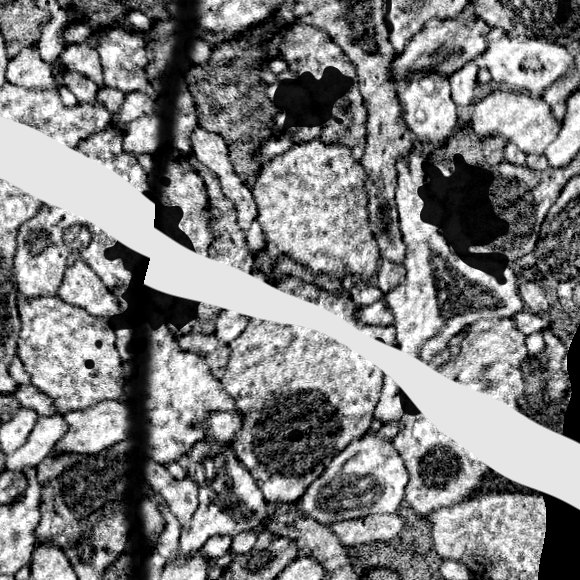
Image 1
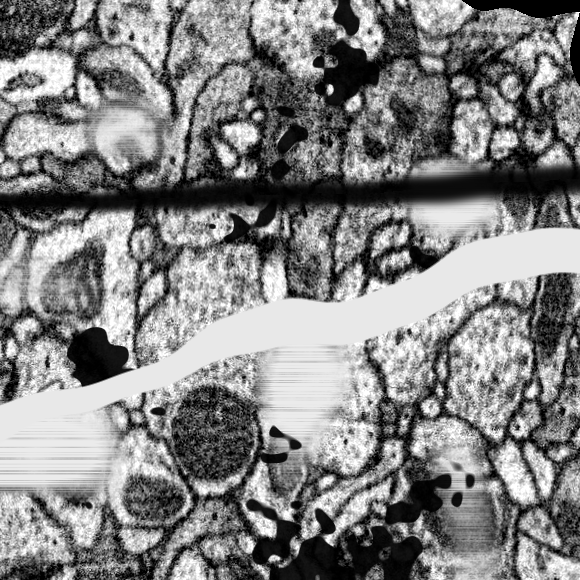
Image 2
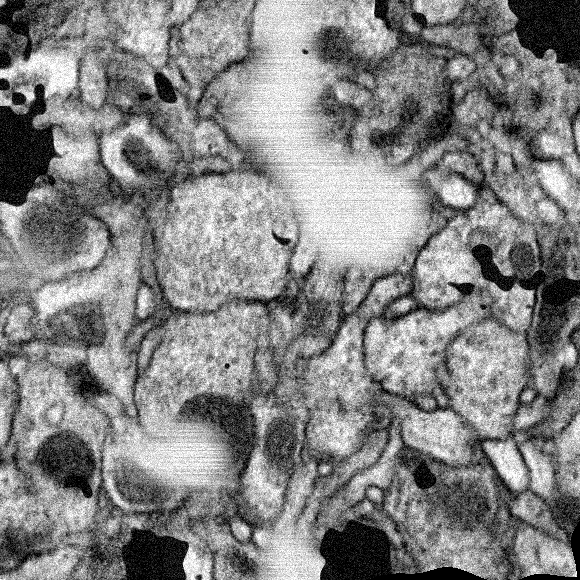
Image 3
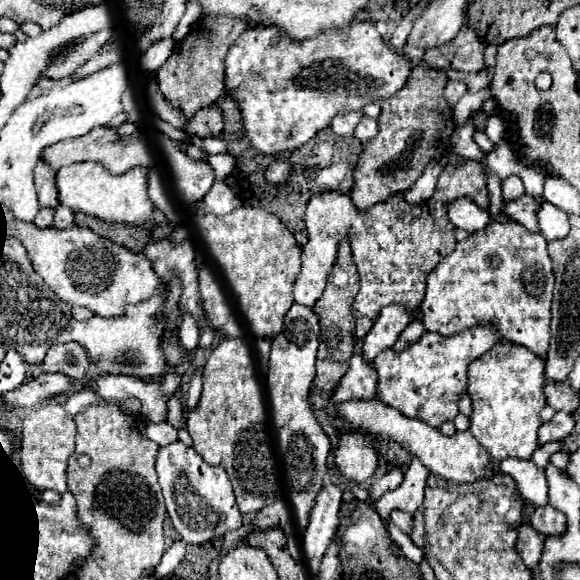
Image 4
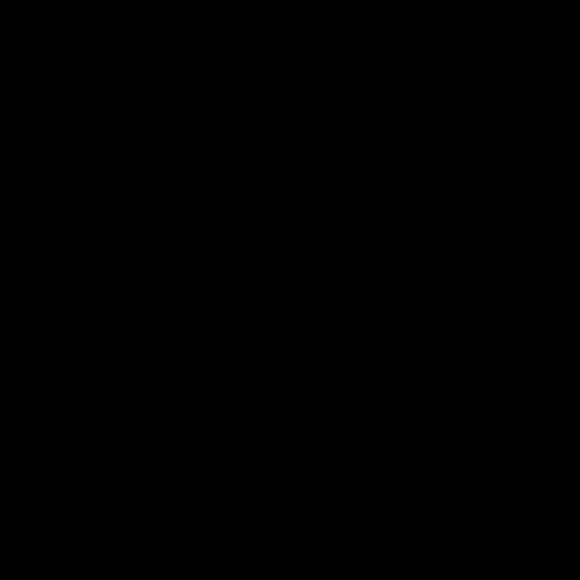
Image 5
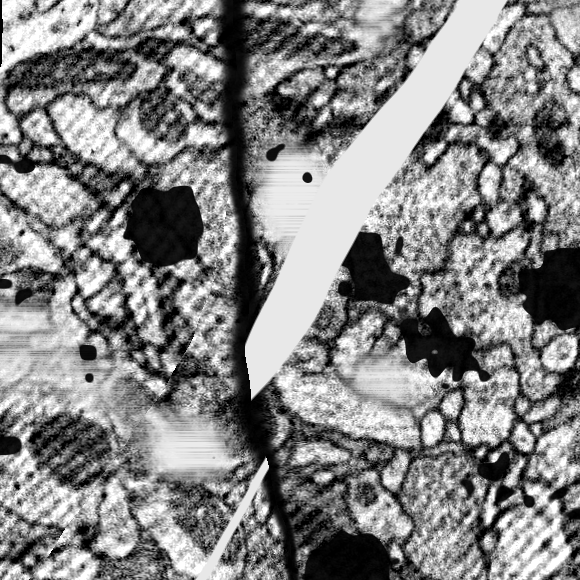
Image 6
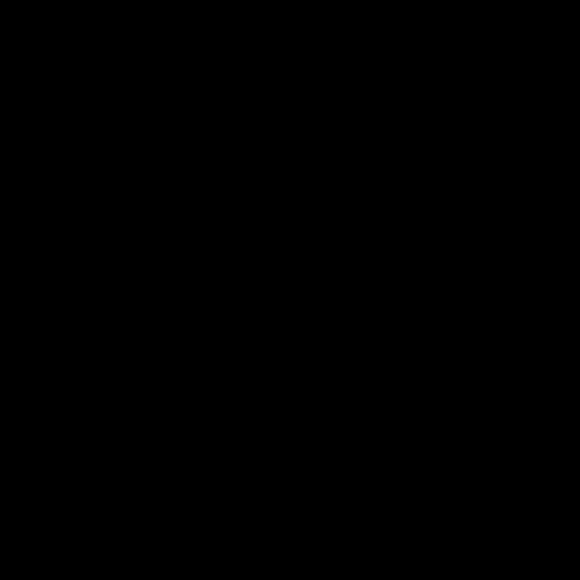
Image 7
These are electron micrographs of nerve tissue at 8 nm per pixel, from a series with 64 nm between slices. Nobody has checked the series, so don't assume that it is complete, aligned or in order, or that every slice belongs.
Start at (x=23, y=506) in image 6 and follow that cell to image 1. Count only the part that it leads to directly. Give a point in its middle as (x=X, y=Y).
(x=444, y=467)

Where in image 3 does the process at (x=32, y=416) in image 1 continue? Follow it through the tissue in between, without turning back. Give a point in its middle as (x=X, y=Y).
(x=541, y=467)

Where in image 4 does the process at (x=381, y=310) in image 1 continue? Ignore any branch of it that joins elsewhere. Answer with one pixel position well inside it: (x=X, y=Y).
(x=194, y=387)

